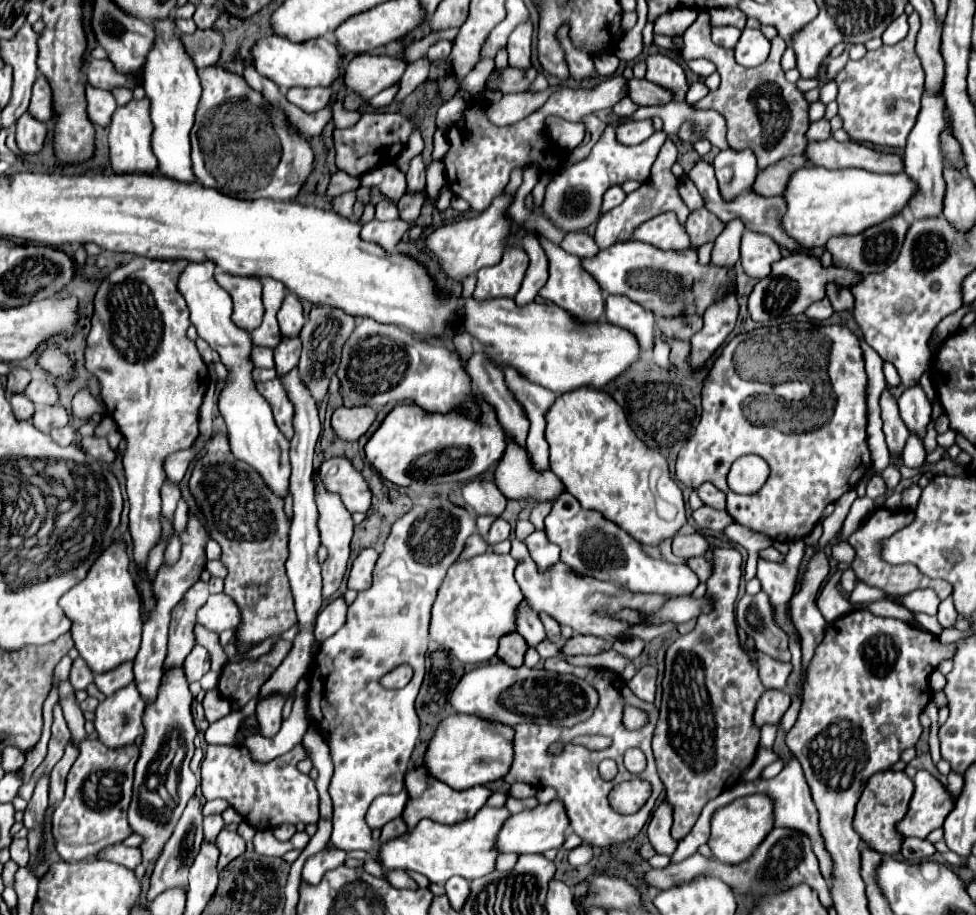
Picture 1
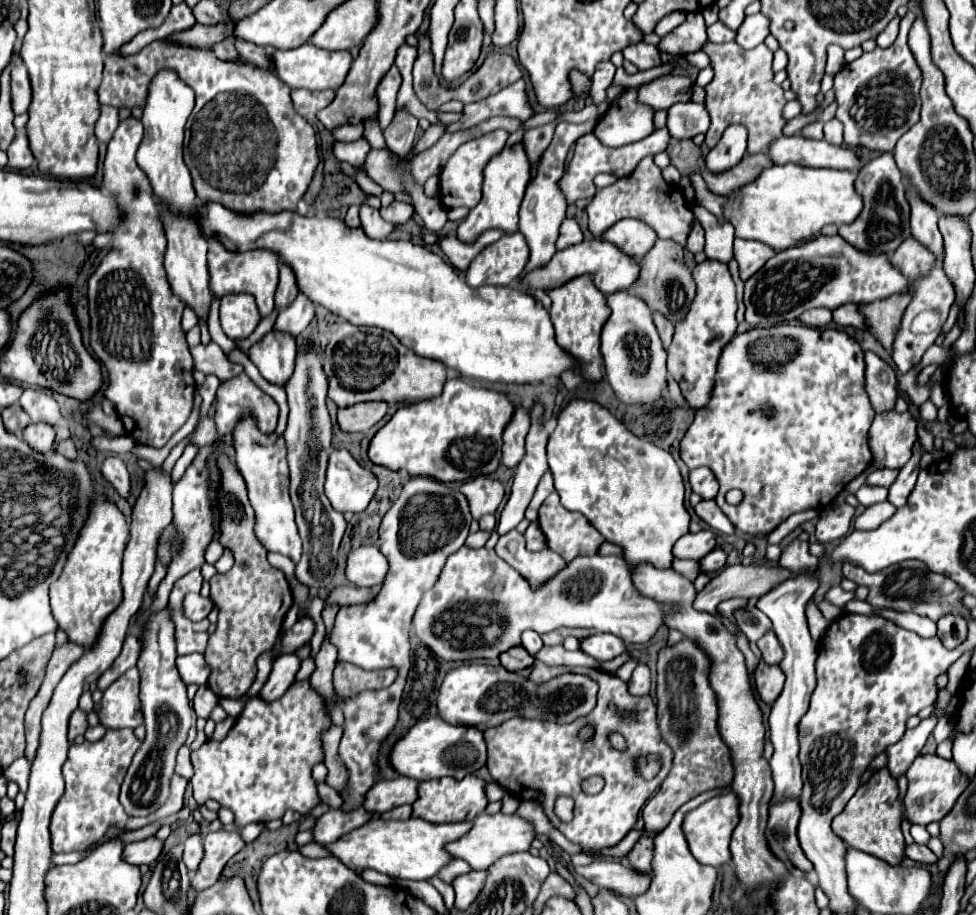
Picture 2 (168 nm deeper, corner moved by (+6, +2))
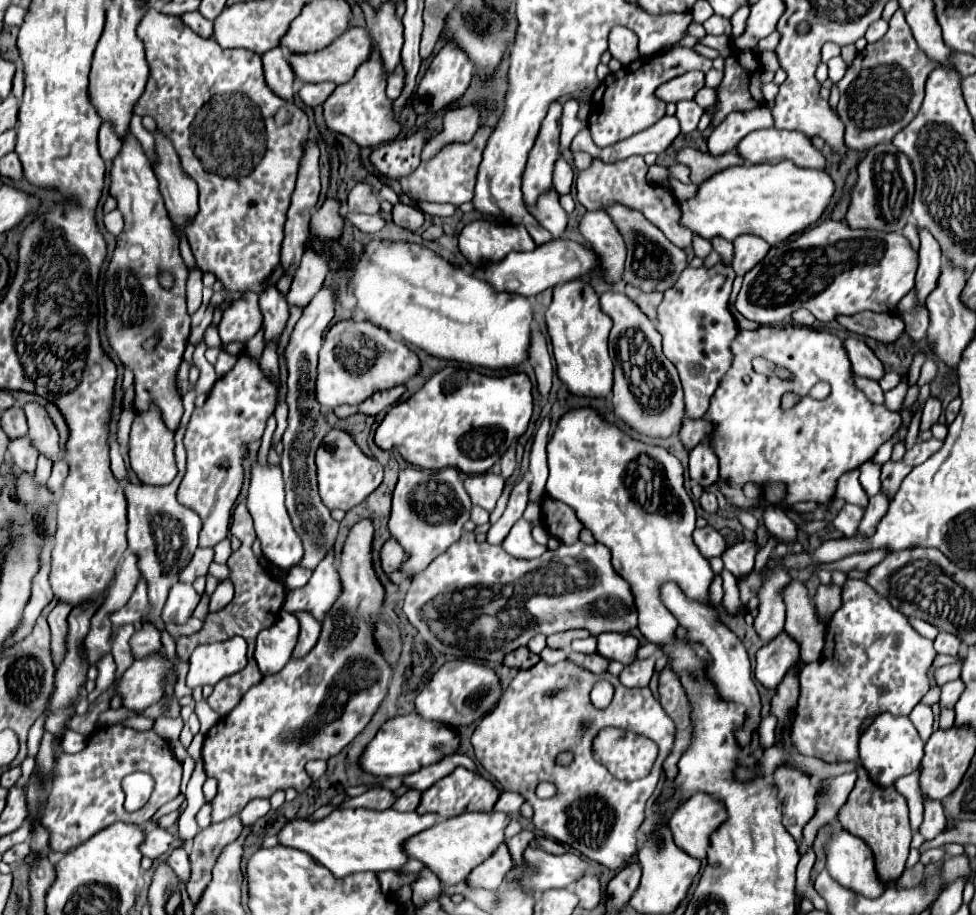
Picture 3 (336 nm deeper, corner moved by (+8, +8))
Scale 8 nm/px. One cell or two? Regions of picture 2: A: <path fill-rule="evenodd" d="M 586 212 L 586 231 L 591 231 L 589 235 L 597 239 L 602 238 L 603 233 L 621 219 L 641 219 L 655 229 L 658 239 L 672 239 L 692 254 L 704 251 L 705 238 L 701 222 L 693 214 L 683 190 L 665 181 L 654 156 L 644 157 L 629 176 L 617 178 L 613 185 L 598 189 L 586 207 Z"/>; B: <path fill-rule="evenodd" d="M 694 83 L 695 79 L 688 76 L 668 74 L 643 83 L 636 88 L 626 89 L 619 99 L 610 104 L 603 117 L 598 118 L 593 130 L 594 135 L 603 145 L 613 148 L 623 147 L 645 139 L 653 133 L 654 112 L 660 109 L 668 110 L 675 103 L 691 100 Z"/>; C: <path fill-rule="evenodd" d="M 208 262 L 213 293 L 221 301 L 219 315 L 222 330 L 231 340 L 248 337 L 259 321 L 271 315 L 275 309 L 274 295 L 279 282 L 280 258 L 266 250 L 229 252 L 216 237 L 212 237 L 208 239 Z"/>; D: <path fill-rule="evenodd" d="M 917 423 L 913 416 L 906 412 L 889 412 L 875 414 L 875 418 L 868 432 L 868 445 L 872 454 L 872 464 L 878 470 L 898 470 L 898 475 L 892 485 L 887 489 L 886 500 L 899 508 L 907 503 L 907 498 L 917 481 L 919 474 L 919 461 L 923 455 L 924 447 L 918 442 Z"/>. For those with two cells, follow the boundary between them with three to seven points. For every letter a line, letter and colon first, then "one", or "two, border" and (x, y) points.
A: two, border (695, 218), (689, 225), (684, 245)
B: two, border (636, 88), (636, 101), (646, 104), (653, 112)
C: two, border (219, 297), (231, 291), (248, 292), (254, 298), (261, 318)
D: two, border (917, 441), (911, 448), (910, 457), (899, 470)

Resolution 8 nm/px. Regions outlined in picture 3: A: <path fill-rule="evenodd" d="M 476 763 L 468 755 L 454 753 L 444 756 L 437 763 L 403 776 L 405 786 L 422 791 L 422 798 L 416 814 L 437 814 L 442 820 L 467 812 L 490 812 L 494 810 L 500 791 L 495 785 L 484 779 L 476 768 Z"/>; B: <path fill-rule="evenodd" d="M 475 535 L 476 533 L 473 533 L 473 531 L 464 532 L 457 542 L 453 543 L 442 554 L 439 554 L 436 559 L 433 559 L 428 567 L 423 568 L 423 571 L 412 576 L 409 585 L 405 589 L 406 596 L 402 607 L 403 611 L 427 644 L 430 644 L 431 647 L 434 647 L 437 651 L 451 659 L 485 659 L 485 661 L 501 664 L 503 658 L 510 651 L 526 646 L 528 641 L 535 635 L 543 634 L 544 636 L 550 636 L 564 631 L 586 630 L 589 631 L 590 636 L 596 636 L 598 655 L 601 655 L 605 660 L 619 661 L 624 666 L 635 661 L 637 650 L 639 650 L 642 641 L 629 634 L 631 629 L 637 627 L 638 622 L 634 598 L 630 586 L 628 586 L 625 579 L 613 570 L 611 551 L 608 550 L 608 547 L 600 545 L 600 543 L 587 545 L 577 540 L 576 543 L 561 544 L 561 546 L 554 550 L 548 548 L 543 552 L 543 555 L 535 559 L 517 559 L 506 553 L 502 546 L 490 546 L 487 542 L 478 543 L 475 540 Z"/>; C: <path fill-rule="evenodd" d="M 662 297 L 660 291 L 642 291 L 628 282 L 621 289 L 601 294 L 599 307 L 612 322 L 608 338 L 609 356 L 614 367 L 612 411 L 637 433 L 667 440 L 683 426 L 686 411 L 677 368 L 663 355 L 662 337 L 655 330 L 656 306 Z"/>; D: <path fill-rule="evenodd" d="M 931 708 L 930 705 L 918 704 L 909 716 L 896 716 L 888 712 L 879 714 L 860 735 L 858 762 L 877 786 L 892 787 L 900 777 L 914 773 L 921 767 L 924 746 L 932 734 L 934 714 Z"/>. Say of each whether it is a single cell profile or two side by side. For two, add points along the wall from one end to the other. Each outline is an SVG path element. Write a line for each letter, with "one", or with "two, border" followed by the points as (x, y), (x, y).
A: two, border (477, 772), (465, 766), (457, 766), (449, 774), (443, 776), (422, 792)
B: two, border (628, 633), (606, 631), (596, 636)
C: two, border (621, 289), (640, 310), (653, 320)
D: two, border (908, 716), (918, 735), (925, 742)

